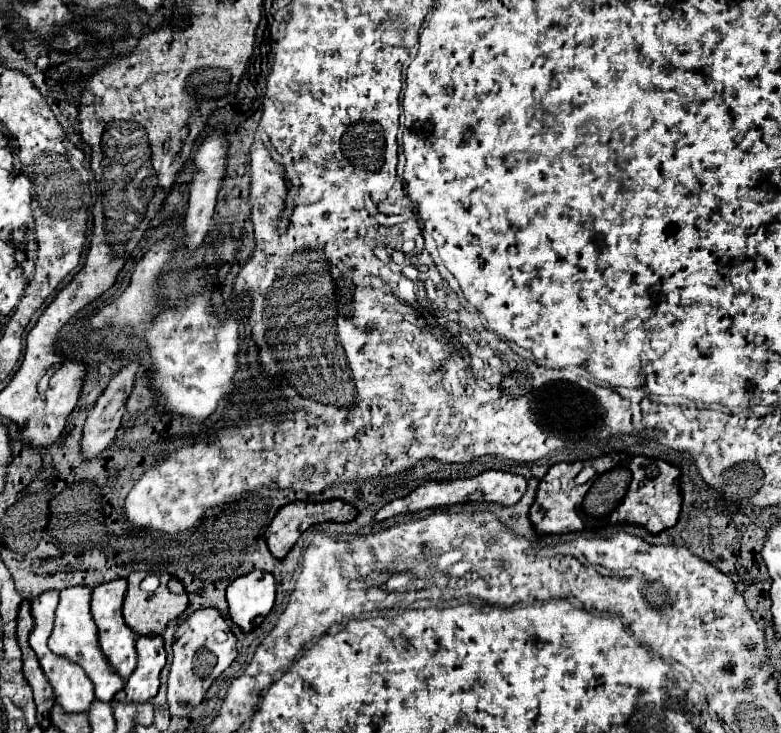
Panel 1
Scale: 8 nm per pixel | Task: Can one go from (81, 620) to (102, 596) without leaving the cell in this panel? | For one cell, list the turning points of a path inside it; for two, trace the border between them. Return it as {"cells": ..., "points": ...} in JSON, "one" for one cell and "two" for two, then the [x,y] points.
{"cells":"two","points":[[92,590],[90,610],[93,621],[97,626],[99,647],[102,654],[107,658],[109,665],[115,670],[115,673],[121,679],[126,680]]}

